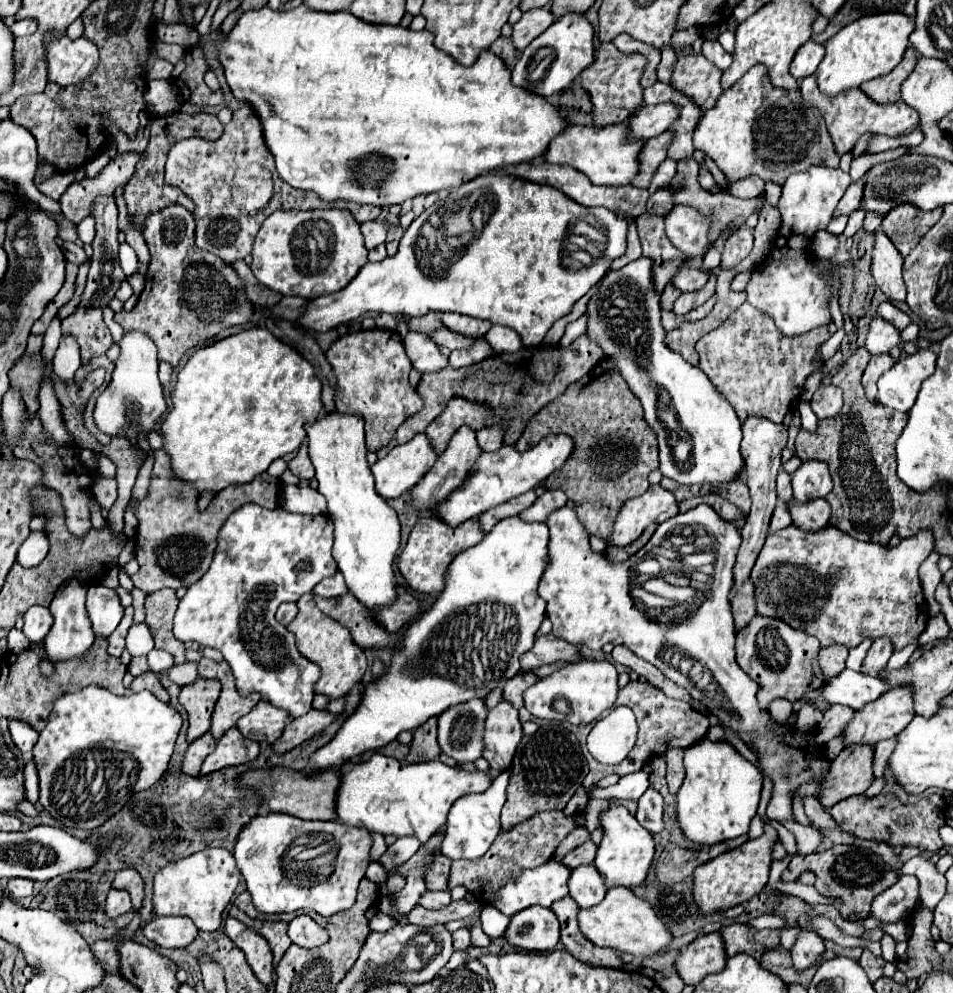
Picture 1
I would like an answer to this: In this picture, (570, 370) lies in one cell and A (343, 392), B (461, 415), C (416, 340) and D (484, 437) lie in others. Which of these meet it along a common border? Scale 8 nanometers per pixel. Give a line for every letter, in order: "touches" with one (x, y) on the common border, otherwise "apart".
A: touches (412, 414)
B: touches (469, 400)
C: touches (436, 370)
D: touches (499, 424)

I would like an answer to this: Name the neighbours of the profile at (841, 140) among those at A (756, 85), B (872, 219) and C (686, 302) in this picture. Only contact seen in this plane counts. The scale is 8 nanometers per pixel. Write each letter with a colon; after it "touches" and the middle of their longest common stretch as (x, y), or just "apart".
A: touches (826, 127)
B: apart
C: apart

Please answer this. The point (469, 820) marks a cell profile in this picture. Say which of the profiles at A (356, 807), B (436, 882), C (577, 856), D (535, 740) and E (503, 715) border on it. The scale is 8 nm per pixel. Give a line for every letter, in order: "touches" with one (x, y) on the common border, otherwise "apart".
A: touches (462, 796)
B: touches (446, 855)
C: apart
D: touches (506, 797)
E: touches (502, 770)

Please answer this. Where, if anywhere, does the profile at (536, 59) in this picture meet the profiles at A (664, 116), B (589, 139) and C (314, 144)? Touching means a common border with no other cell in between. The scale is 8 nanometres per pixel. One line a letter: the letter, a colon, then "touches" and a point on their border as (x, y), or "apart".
A: apart
B: apart
C: touches (523, 87)

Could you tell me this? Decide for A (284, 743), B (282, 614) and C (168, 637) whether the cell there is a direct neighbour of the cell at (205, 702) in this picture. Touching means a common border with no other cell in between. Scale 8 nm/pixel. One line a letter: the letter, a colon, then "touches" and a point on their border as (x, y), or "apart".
A: apart
B: apart
C: apart

